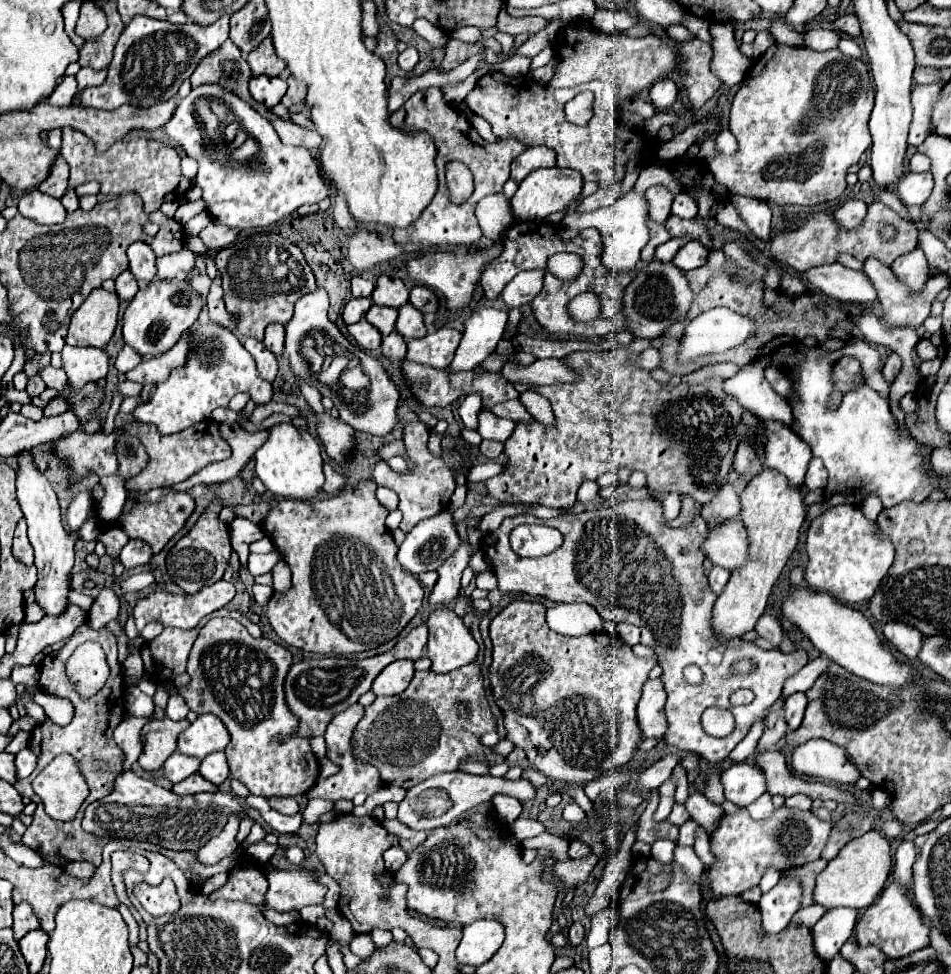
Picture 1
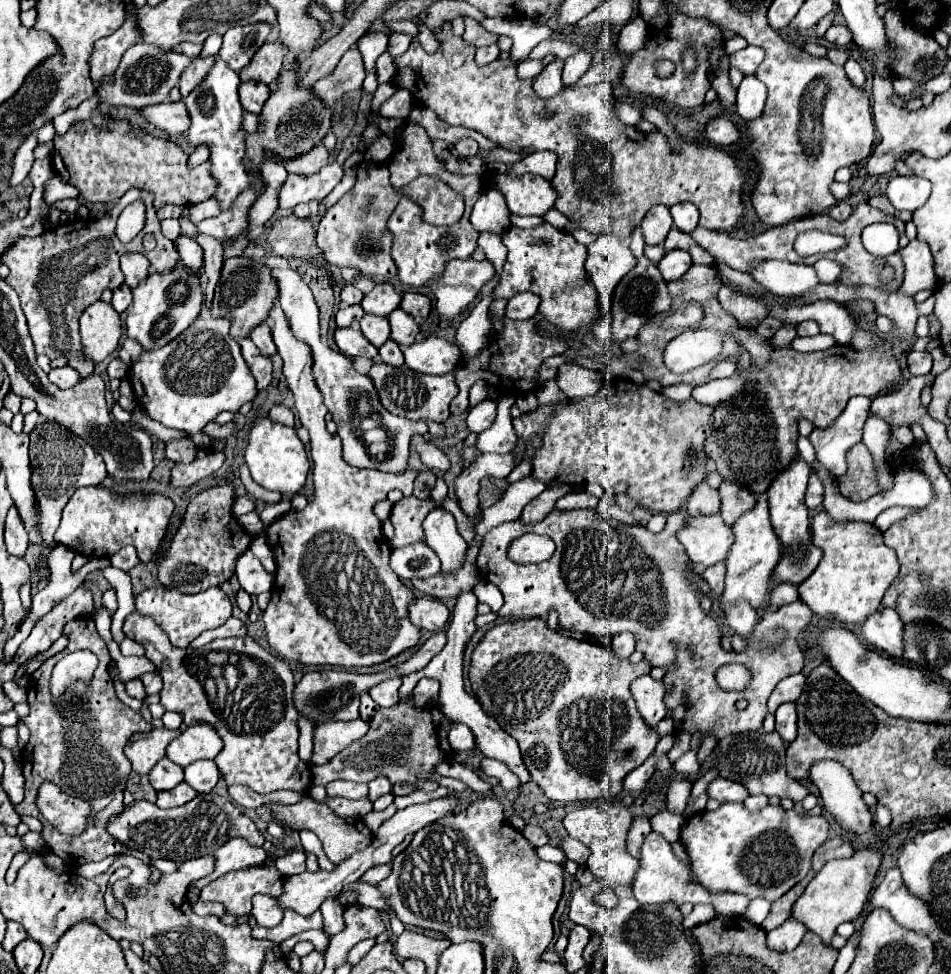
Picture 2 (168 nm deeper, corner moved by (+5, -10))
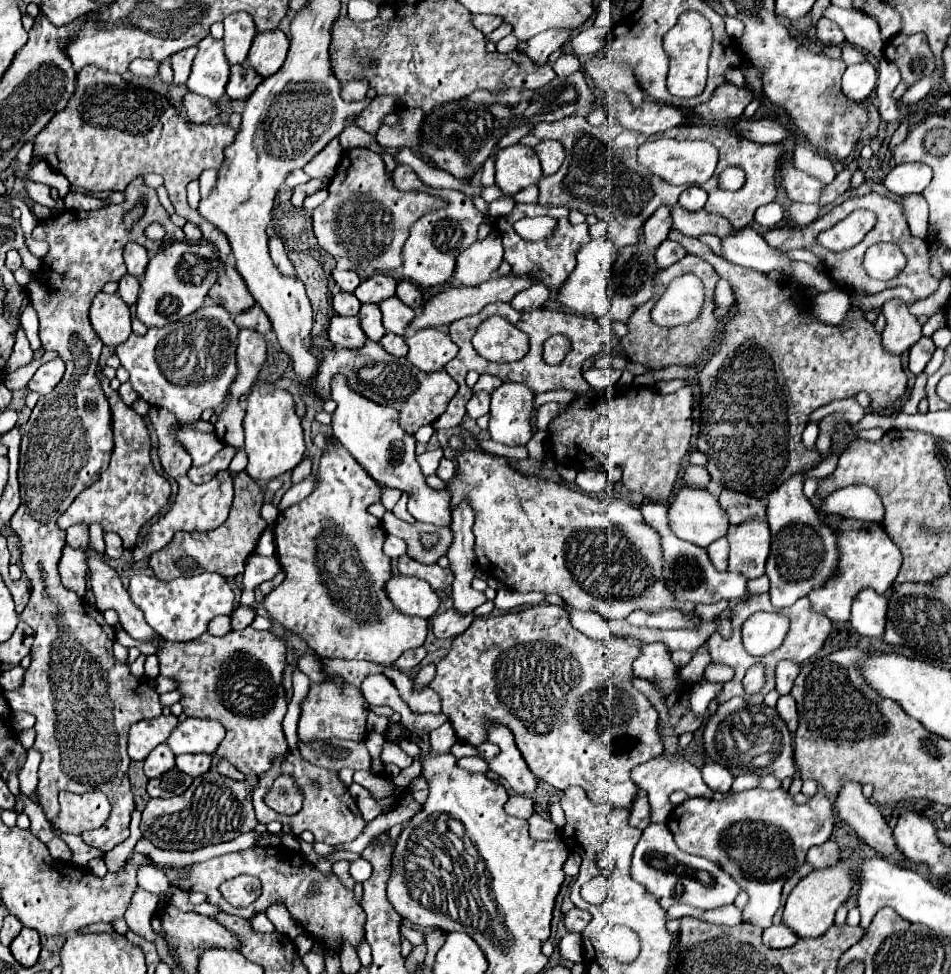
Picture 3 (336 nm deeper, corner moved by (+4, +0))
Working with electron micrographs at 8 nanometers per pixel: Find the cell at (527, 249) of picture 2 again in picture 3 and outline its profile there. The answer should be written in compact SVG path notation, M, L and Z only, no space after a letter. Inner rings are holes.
M515 204L513 212L507 214L507 216L501 216L495 220L495 228L497 232L501 232L501 238L503 238L503 248L505 248L505 260L511 264L511 272L513 274L531 274L531 276L539 276L539 280L543 284L547 284L549 288L559 288L567 276L571 274L571 270L575 268L575 250L571 244L587 244L591 240L589 232L587 232L587 224L579 224L579 226L573 226L569 222L569 212L565 208L541 208L539 204ZM525 216L551 216L557 220L557 226L555 226L555 232L541 240L541 242L529 242L529 240L523 240L513 224L519 220L519 218L525 218Z

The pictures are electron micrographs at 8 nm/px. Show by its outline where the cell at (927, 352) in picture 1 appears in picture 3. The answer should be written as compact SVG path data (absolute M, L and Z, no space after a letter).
M923 336L923 338L921 338L919 342L915 342L915 344L911 346L911 350L909 350L909 370L911 370L915 376L921 374L923 368L927 366L927 362L931 360L933 352L935 352L933 340L927 338L927 336Z

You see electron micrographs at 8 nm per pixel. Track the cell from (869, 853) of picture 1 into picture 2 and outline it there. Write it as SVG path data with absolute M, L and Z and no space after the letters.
M862 848L850 858L830 860L824 868L810 880L804 894L796 900L792 916L800 920L810 932L818 934L824 944L830 944L832 936L836 934L838 924L850 922L864 912L864 906L870 898L876 872L880 868L882 852L874 848Z

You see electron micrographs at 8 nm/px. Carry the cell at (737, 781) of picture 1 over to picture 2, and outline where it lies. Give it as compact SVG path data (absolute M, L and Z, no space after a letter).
M716 778L708 786L708 796L718 800L720 804L724 804L724 802L744 802L750 794L738 782L732 782L732 780L726 780L726 778Z

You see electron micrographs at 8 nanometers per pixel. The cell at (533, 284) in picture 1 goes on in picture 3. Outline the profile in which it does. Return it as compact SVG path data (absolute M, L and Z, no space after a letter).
M535 282L529 290L523 290L519 292L513 300L511 300L511 306L515 310L537 310L541 308L547 300L549 300L549 288L541 282Z

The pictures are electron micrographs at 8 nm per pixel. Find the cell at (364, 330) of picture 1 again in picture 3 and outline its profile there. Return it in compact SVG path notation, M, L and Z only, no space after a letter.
M333 316L329 322L329 340L339 348L359 348L367 338L359 326L357 316Z

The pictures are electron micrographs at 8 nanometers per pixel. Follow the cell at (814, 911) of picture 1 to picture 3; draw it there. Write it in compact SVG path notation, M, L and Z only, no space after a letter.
M779 924L779 926L771 926L763 932L763 944L767 948L775 948L775 950L781 950L781 948L789 948L797 942L797 936L793 930L789 930L785 924Z

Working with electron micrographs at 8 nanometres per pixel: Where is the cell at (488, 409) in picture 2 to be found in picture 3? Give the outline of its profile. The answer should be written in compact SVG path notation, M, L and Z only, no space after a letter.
M473 392L471 400L467 402L467 414L477 420L479 416L489 412L489 394L487 392Z

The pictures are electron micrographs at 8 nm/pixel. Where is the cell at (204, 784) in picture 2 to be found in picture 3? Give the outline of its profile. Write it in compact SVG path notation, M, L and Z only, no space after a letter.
M181 754L175 758L175 766L181 772L195 778L205 774L211 768L211 756L209 754Z

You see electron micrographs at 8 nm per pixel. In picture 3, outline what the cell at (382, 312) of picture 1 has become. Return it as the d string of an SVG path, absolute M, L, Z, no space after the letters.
M361 304L359 322L361 322L361 328L363 328L363 332L365 332L365 336L369 340L379 342L383 338L385 328L383 328L381 312L379 312L379 306L377 304Z

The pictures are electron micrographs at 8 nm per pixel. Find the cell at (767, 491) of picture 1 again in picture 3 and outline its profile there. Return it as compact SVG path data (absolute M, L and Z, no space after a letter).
M757 518L743 522L731 528L727 538L731 544L729 572L741 572L747 580L763 576L771 542L767 522L761 522Z

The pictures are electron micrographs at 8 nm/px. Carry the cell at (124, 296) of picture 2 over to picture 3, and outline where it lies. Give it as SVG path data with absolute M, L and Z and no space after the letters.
M125 274L119 282L119 296L131 306L137 302L137 294L139 294L139 280L131 274Z

